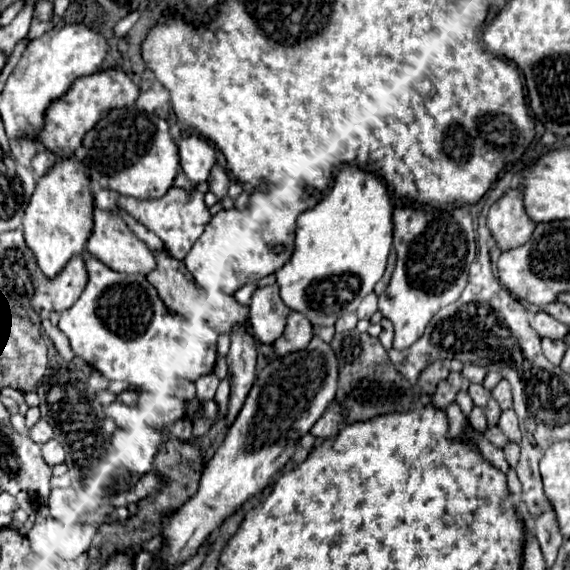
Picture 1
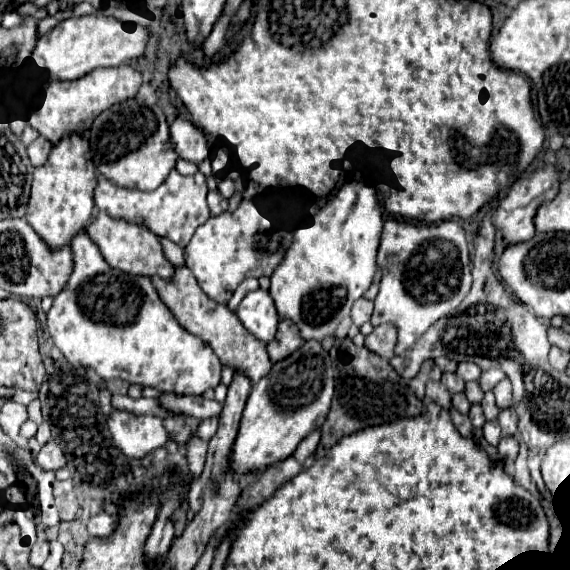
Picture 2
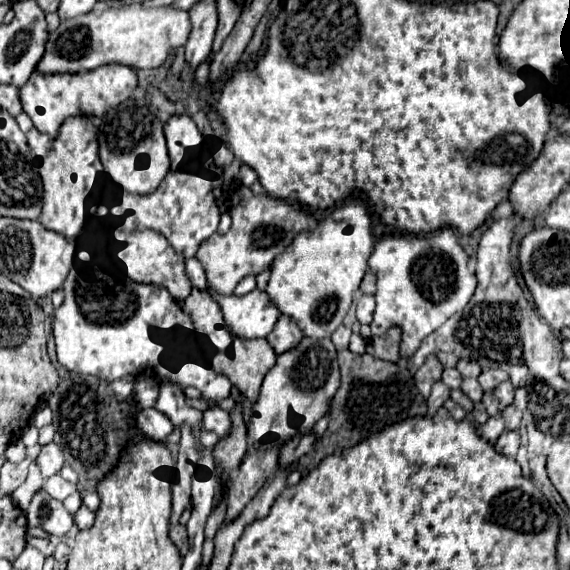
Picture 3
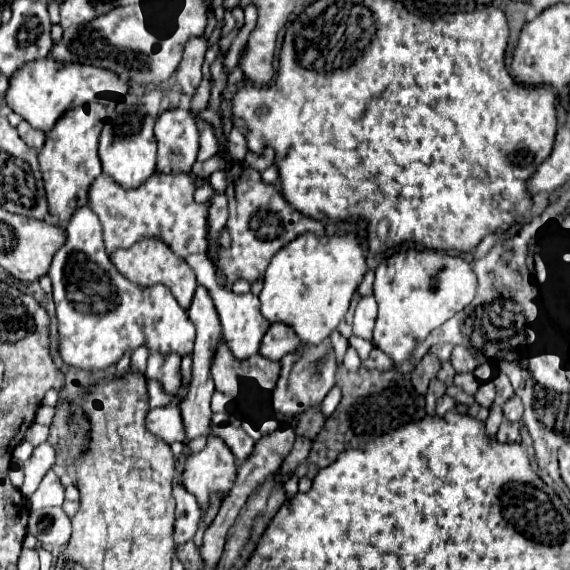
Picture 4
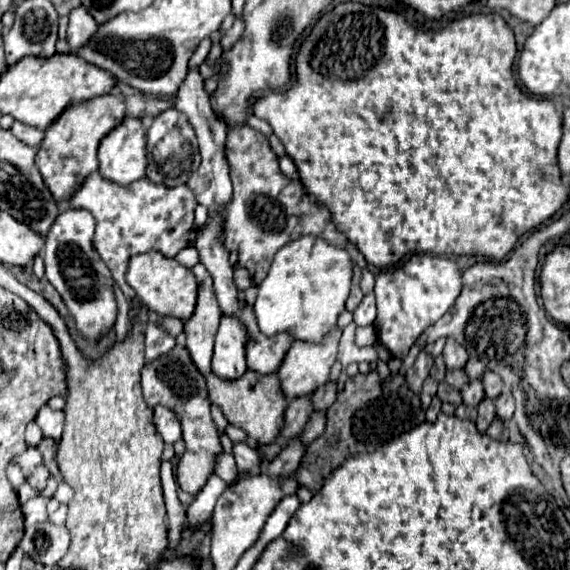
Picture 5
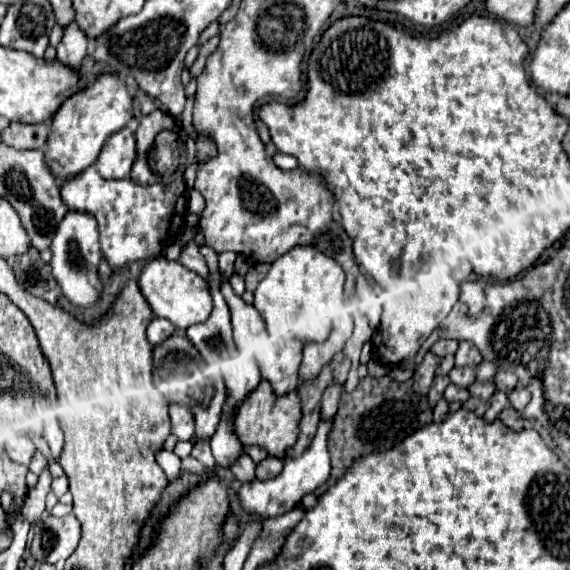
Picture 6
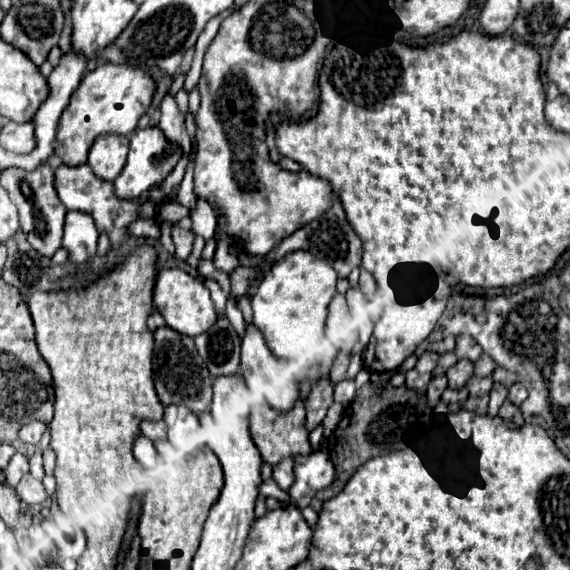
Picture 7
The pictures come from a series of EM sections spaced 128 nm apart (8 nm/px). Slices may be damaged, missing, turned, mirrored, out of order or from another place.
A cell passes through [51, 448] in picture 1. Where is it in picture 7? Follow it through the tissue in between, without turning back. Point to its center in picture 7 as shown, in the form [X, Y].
[2, 453]

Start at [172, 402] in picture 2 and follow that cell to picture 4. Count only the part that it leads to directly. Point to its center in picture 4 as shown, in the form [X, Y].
[235, 438]

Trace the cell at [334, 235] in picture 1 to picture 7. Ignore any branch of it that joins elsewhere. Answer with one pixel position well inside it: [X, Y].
[291, 305]

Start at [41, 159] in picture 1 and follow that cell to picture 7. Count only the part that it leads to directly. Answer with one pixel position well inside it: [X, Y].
[20, 138]

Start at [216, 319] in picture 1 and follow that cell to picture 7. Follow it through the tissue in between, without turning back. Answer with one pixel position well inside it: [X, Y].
[277, 435]

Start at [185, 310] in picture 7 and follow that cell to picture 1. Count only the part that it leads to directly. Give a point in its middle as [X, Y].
[113, 243]

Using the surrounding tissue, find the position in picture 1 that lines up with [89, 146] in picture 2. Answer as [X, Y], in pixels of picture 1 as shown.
[86, 153]

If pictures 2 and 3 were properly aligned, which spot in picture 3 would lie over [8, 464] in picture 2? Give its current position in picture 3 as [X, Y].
[11, 465]

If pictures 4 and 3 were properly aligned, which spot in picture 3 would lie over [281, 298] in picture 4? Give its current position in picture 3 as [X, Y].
[283, 295]

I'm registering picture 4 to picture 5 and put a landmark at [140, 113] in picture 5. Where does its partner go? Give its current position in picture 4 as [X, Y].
[139, 110]

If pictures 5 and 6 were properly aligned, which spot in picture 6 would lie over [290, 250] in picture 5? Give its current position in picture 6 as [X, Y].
[286, 252]

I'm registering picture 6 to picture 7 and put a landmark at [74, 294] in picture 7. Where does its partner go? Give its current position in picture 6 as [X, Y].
[74, 293]

